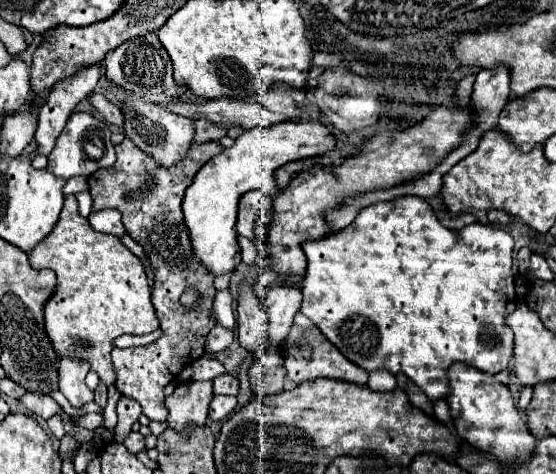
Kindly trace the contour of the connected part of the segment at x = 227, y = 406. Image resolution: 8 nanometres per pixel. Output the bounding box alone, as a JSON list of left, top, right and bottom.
[208,395,236,421]

